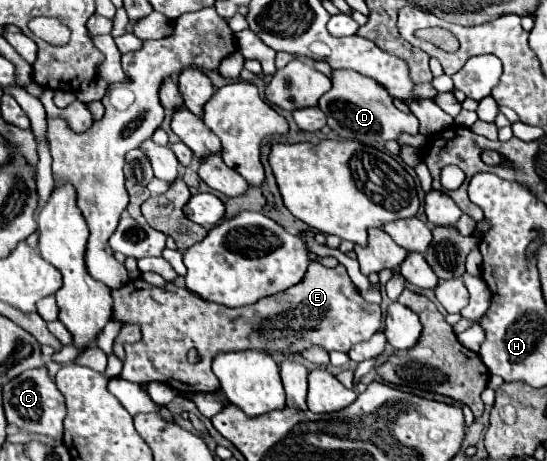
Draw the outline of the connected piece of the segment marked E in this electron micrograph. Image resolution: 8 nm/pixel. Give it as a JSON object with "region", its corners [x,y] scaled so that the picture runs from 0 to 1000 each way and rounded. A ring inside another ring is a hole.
{"region":[[[569,570],[554,610],[525,631],[514,631],[499,644],[484,644],[466,662],[419,670],[411,662],[397,662],[375,653],[349,636],[338,623],[324,623],[320,614],[305,614],[298,623],[276,623],[261,605],[232,610],[218,627],[207,631],[207,692],[221,705],[254,705],[258,740],[229,744],[229,792],[221,818],[243,831],[276,831],[294,826],[313,835],[331,857],[353,857],[364,848],[389,852],[400,844],[400,831],[386,805],[386,779],[397,766],[411,761],[444,761],[444,757],[477,757],[477,761],[517,761],[517,766],[550,766],[558,753],[587,748],[598,761],[627,761],[634,766],[645,748],[675,740],[697,709],[697,670],[693,662],[671,657],[653,623],[642,614],[627,575],[616,579],[590,579],[587,570]],[[346,757],[364,761],[364,783],[346,787],[342,766]]]}

